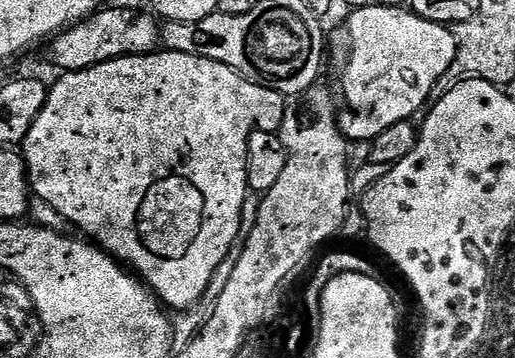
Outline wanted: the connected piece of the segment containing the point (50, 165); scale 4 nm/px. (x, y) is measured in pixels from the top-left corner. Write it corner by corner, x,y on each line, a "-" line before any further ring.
165,48
152,54
108,60
87,70
72,70
63,73
61,77
55,86
49,87
44,108
36,116
36,124
32,124
24,143
26,173
33,193
52,204
87,239
93,240
111,258
117,258
123,266
141,278
158,295
158,301
163,307
174,312
189,311
204,296
216,270
224,263
224,258
235,249
234,241
237,240
238,233
239,238
243,233
241,209
244,208
245,196
250,190
246,171
248,140
254,130
281,131
287,99
272,88
248,80
240,72
228,68
228,64
220,64
216,60
200,56
188,56
184,52
172,52

